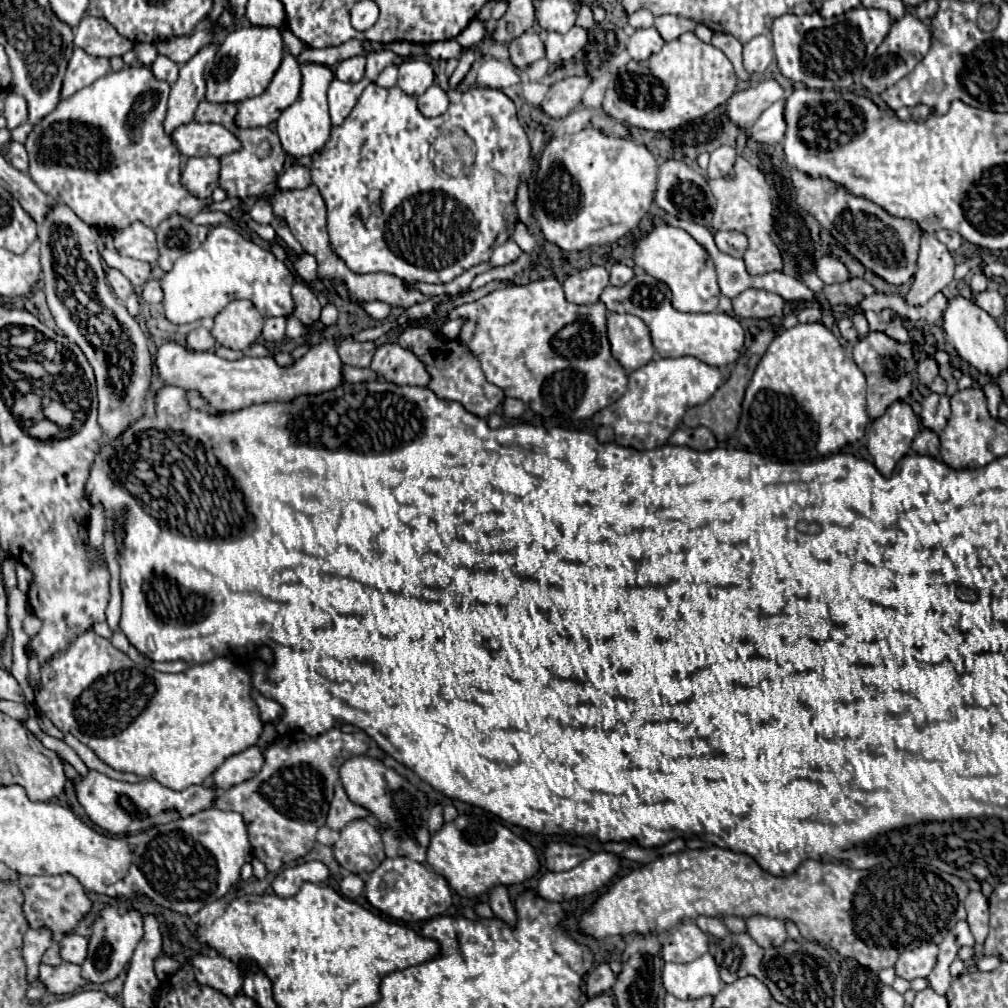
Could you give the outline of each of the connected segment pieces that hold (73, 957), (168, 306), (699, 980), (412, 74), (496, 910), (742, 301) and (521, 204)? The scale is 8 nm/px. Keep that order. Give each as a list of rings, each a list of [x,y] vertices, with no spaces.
[[[65,934],[65,938],[61,938],[59,942],[59,948],[61,948],[61,958],[65,962],[83,964],[83,960],[87,958],[87,938],[79,934]]]
[[[227,224],[211,228],[207,240],[197,250],[177,258],[159,282],[163,288],[165,318],[173,324],[189,324],[207,316],[213,318],[235,298],[253,302],[263,318],[289,316],[293,310],[291,286],[295,284],[295,276],[291,268],[277,260],[273,252],[265,252],[261,246],[245,240]]]
[[[709,952],[689,964],[665,962],[663,984],[669,994],[681,1000],[701,998],[707,994],[715,996],[723,988],[717,964]]]
[[[407,58],[399,66],[399,82],[397,82],[397,86],[405,94],[409,94],[413,98],[419,98],[433,84],[435,84],[433,68],[423,58]]]
[[[495,886],[489,892],[489,906],[495,916],[499,916],[501,920],[505,920],[509,924],[515,924],[515,910],[513,910],[513,904],[509,900],[505,886]]]
[[[749,288],[733,298],[733,310],[739,318],[773,318],[781,316],[785,300],[777,294]]]
[[[521,182],[519,190],[517,190],[517,198],[515,198],[515,206],[517,206],[517,214],[519,220],[525,222],[529,226],[529,218],[531,218],[531,204],[529,204],[529,192],[527,192],[527,184]]]

